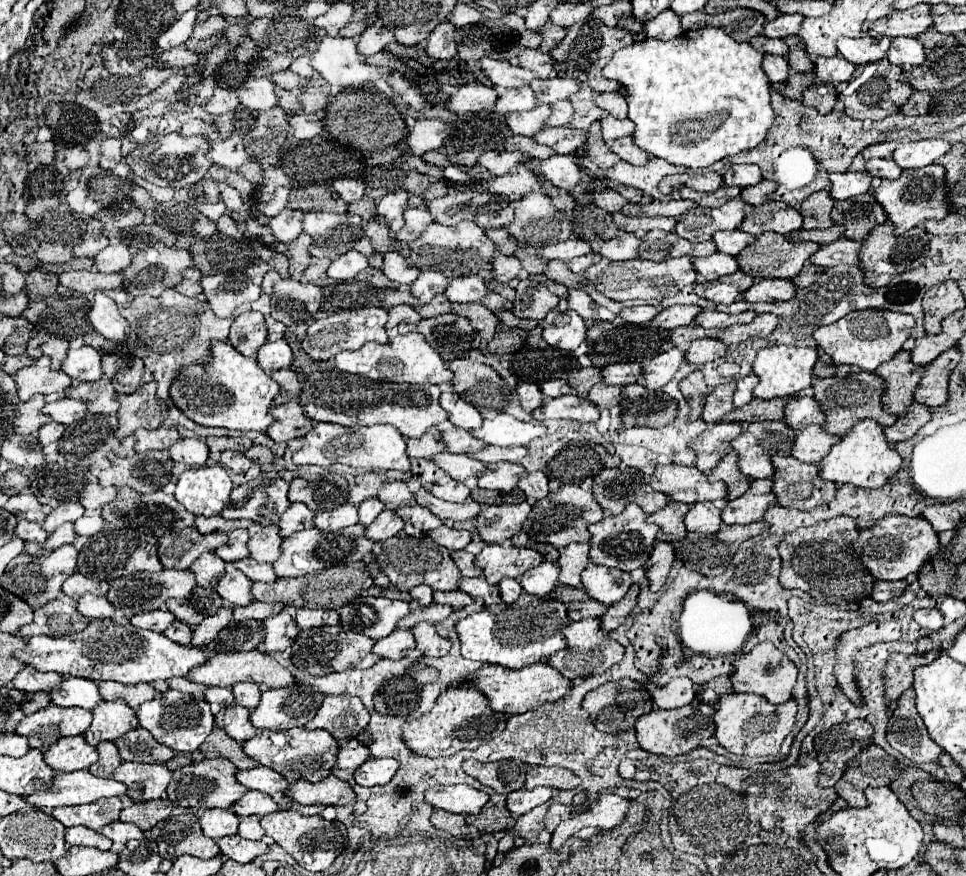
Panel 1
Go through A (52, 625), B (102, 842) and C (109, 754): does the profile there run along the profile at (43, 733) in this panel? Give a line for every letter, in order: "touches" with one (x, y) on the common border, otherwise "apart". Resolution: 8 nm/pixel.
A: apart
B: apart
C: apart

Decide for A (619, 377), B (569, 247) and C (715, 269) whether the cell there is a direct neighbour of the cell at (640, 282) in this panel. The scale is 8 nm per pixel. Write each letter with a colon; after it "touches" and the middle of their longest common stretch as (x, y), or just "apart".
A: apart
B: apart
C: touches (694, 269)

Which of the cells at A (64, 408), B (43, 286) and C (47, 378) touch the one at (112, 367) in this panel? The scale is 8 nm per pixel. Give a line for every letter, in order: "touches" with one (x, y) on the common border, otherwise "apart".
A: apart
B: apart
C: apart

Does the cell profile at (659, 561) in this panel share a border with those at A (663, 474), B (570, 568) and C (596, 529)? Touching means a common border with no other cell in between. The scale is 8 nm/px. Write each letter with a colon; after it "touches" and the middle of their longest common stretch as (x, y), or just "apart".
A: apart
B: apart
C: touches (649, 554)

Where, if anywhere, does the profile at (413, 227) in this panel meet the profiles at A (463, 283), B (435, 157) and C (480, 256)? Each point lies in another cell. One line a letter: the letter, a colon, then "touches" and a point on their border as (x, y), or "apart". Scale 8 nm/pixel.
A: apart
B: apart
C: touches (421, 232)

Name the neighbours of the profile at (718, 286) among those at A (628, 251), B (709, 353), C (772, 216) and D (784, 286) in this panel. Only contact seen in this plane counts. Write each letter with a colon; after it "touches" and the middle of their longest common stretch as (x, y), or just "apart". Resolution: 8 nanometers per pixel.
A: apart
B: apart
C: apart
D: touches (748, 289)

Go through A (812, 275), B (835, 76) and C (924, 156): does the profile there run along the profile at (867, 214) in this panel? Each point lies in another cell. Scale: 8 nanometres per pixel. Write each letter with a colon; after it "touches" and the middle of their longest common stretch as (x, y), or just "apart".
A: apart
B: apart
C: apart

